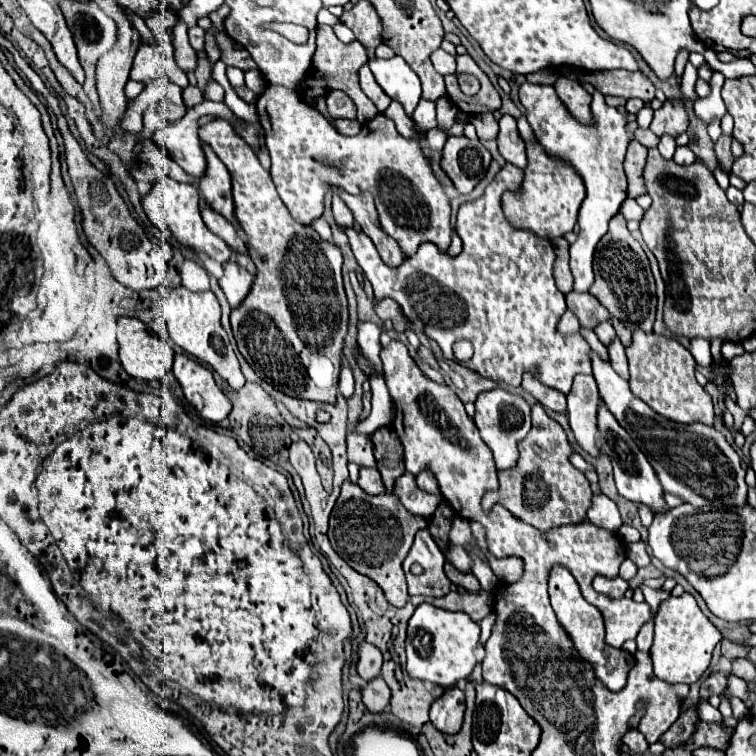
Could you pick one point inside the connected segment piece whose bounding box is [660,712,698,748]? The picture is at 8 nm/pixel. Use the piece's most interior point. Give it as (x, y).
(680, 732)

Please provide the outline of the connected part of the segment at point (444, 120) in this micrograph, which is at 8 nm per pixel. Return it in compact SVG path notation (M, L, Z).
M440 98L436 102L436 106L438 106L438 126L440 128L450 128L454 124L458 108L448 98Z

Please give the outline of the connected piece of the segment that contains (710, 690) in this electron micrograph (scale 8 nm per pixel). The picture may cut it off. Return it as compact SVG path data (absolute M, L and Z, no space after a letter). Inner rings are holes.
M716 672L716 674L710 674L704 682L702 682L702 688L700 688L700 694L702 698L708 698L712 694L726 694L726 684L728 684L728 674L724 672Z

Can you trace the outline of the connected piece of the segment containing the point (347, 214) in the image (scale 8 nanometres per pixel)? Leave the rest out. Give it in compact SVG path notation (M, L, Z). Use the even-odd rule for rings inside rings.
M340 196L332 198L332 212L334 212L336 224L354 224L354 216Z

